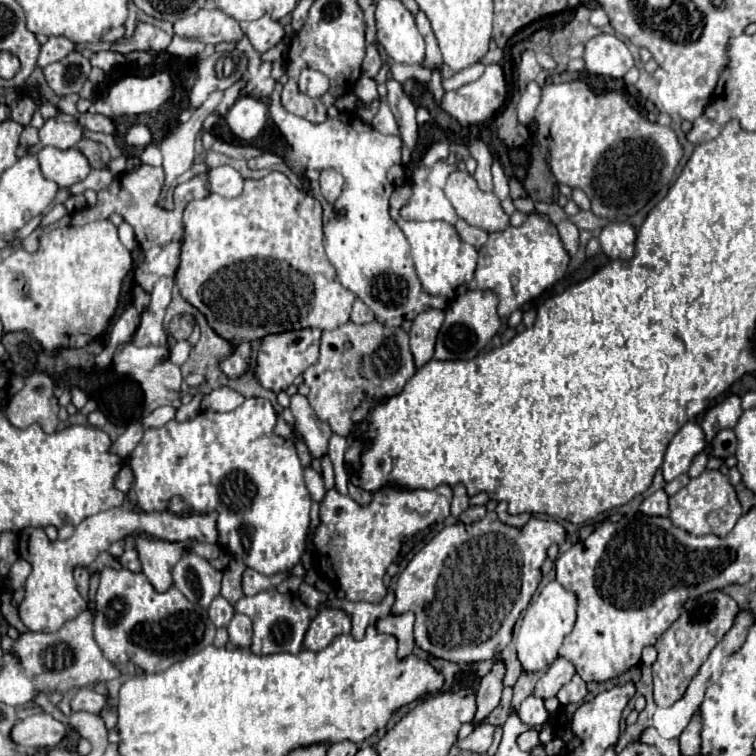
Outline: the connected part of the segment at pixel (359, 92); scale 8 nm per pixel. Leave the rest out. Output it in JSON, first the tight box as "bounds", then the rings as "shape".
{"bounds":[354,76,378,102],"shape":[[[360,76],[358,84],[354,86],[354,92],[356,96],[362,100],[362,102],[372,102],[378,98],[378,92],[376,92],[376,82],[368,76]]]}

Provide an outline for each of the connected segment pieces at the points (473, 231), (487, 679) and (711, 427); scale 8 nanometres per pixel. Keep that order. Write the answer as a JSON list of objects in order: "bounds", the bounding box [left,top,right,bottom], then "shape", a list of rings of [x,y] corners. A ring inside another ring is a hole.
[{"bounds":[456,220,488,250],"shape":[[[458,220],[458,222],[456,222],[456,232],[460,234],[460,238],[462,238],[464,242],[472,244],[476,250],[480,250],[482,244],[486,244],[486,240],[488,240],[488,234],[486,234],[484,230],[474,228],[474,226],[470,226],[470,224],[464,222],[464,220]]]},{"bounds":[474,660,506,722],"shape":[[[496,660],[492,670],[480,680],[480,686],[478,686],[478,712],[476,712],[476,718],[474,722],[484,722],[488,718],[488,714],[498,706],[500,702],[500,696],[502,696],[502,680],[504,680],[504,674],[506,674],[506,664],[502,660]]]},{"bounds":[700,394,742,442],"shape":[[[736,394],[724,398],[716,406],[712,406],[700,422],[706,432],[706,440],[710,442],[724,428],[734,428],[740,414],[742,414],[742,406],[740,406],[740,396],[736,396]]]}]

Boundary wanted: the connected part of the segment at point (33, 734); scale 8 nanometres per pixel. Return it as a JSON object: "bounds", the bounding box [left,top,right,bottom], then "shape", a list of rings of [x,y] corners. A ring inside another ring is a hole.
{"bounds":[10,712,72,748],"shape":[[[46,712],[22,718],[10,730],[10,740],[22,748],[54,748],[72,728]]]}

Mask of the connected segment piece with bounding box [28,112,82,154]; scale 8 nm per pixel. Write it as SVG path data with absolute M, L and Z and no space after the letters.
M60 112L58 116L50 118L44 122L44 126L40 128L40 140L36 146L30 146L28 152L38 152L46 146L54 146L60 150L72 148L74 144L78 144L78 140L82 138L82 126L78 124L78 120L70 114Z

